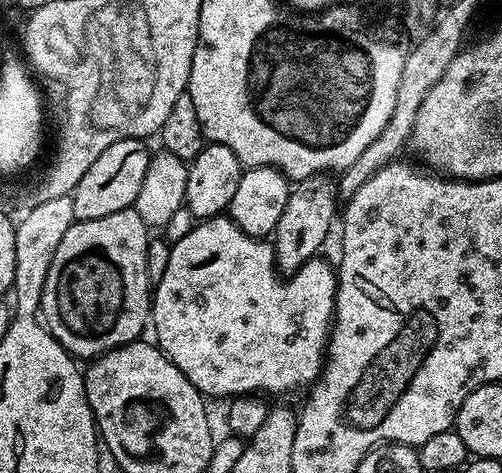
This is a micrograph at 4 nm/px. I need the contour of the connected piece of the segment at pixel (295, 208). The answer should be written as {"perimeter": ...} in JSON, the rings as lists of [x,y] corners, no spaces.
{"perimeter":[[[328,174],[311,176],[305,180],[295,181],[288,193],[286,210],[282,210],[282,218],[278,218],[278,226],[274,233],[274,251],[285,273],[291,274],[313,259],[316,252],[324,244],[328,231],[332,228],[332,219],[337,219],[336,188],[332,185],[333,177]]]}

